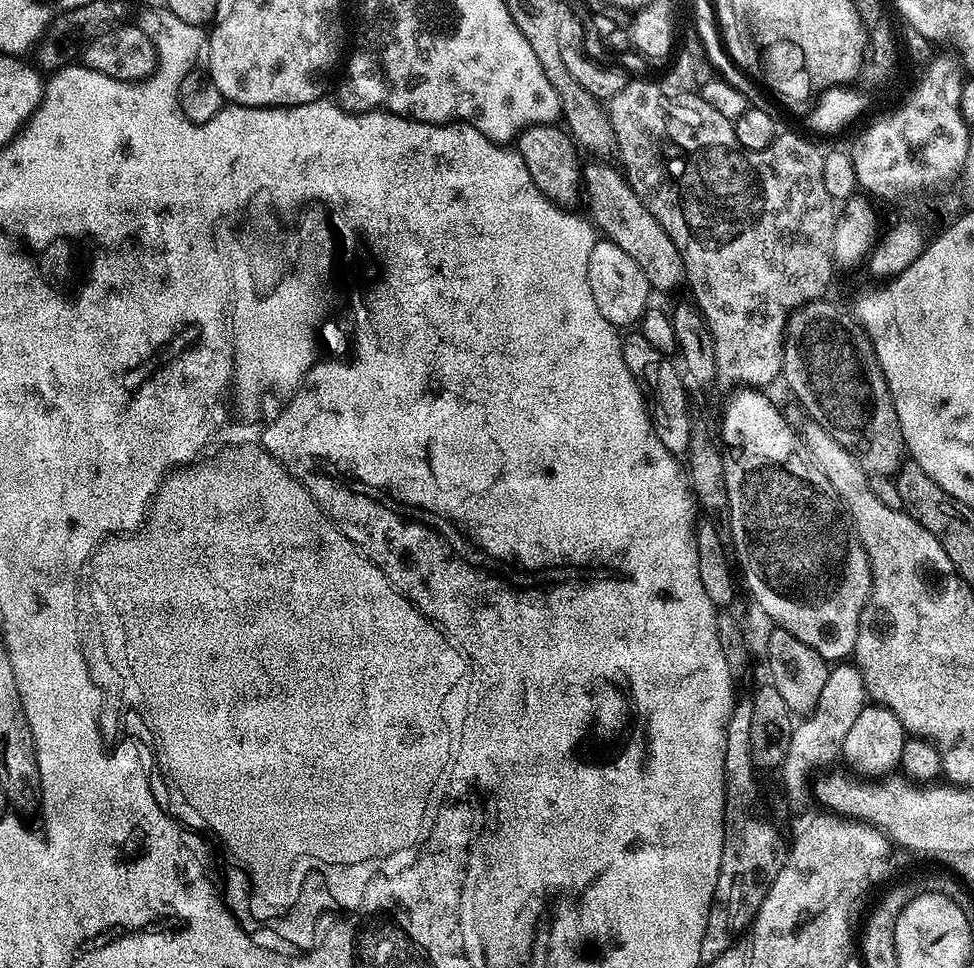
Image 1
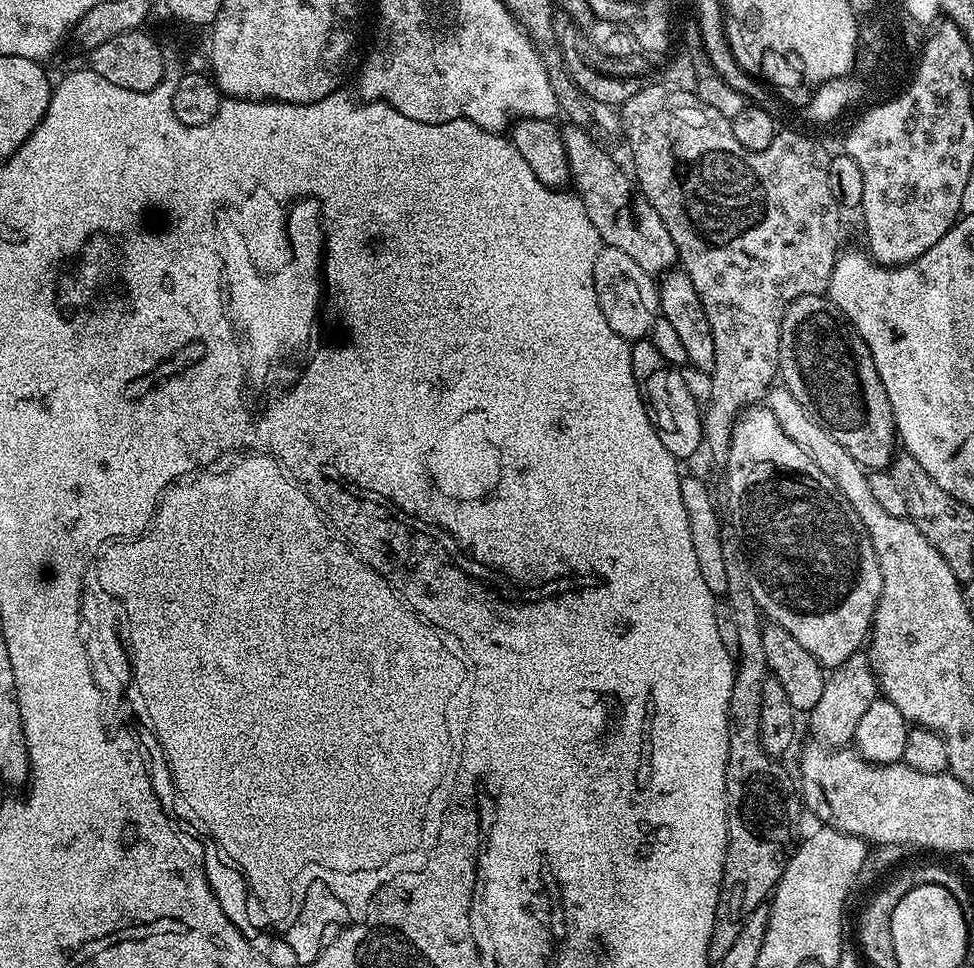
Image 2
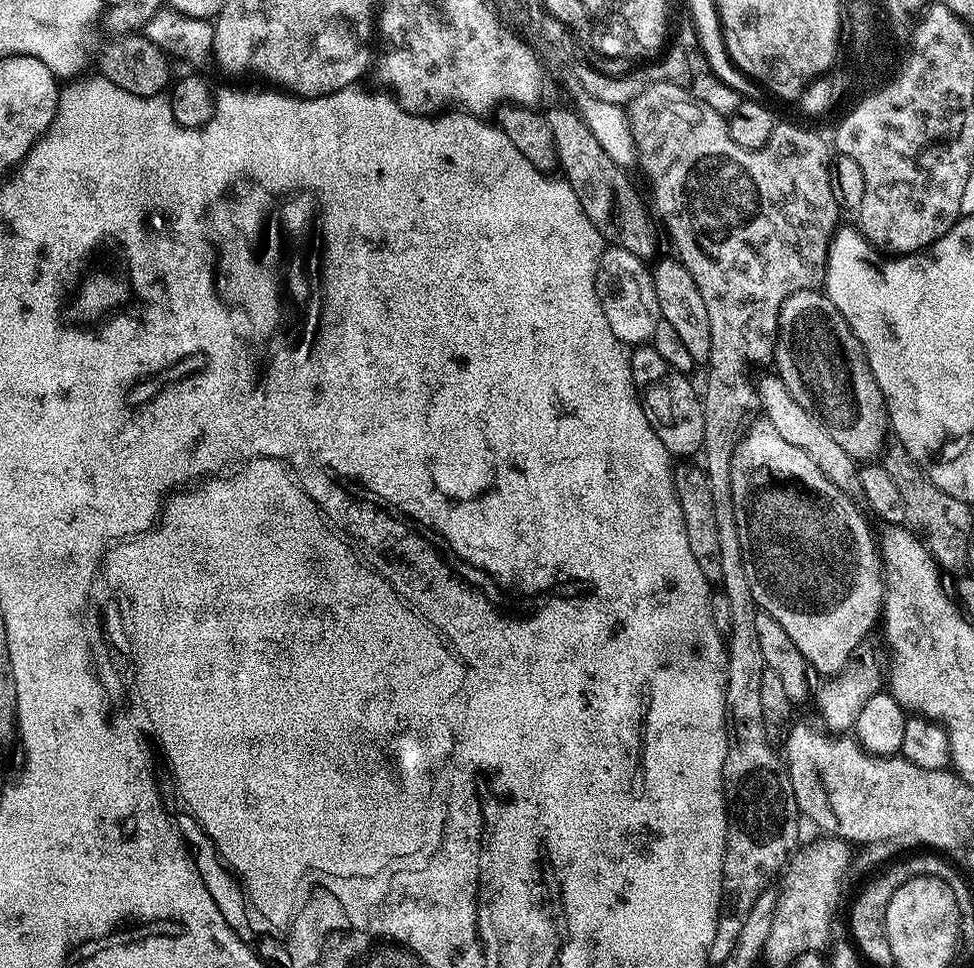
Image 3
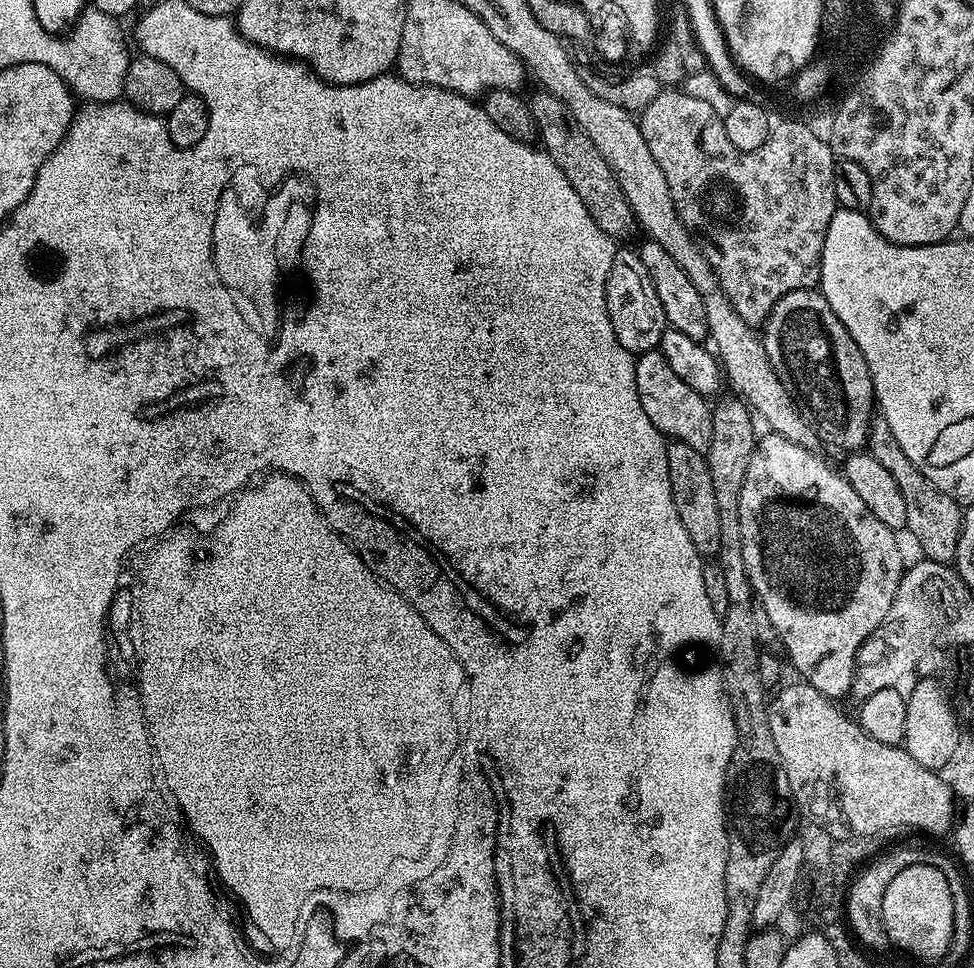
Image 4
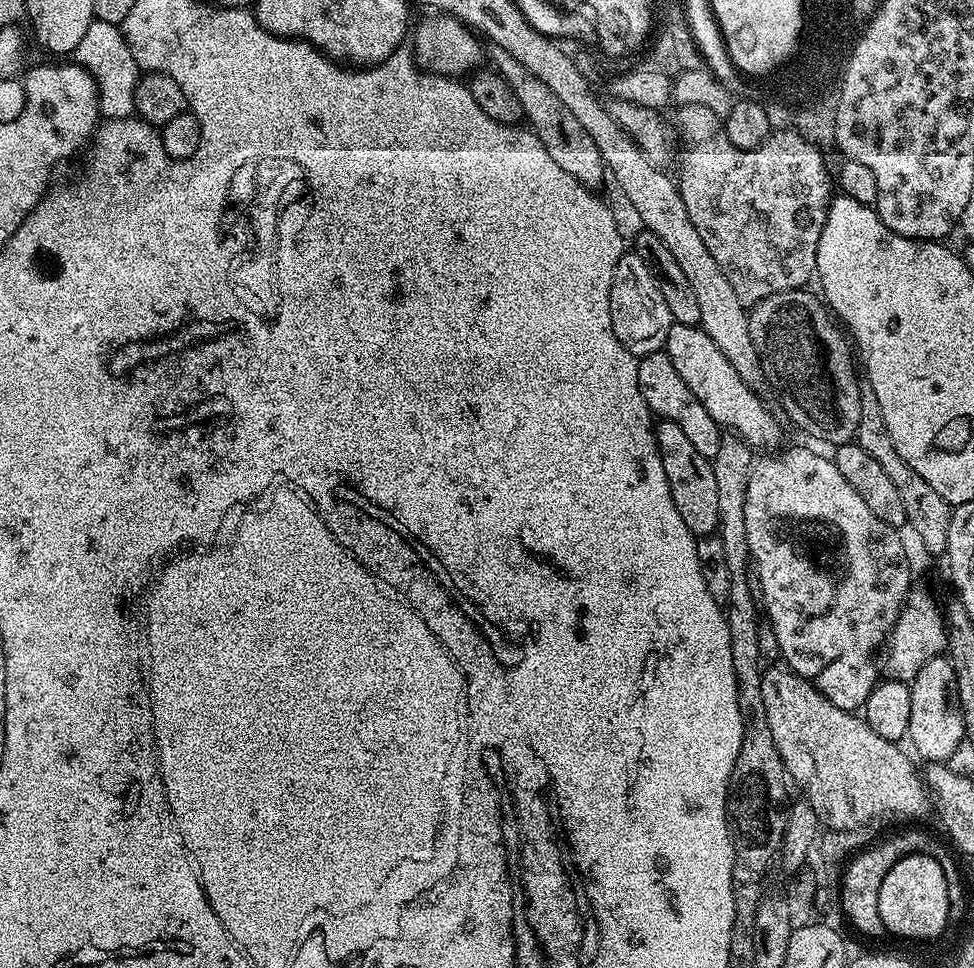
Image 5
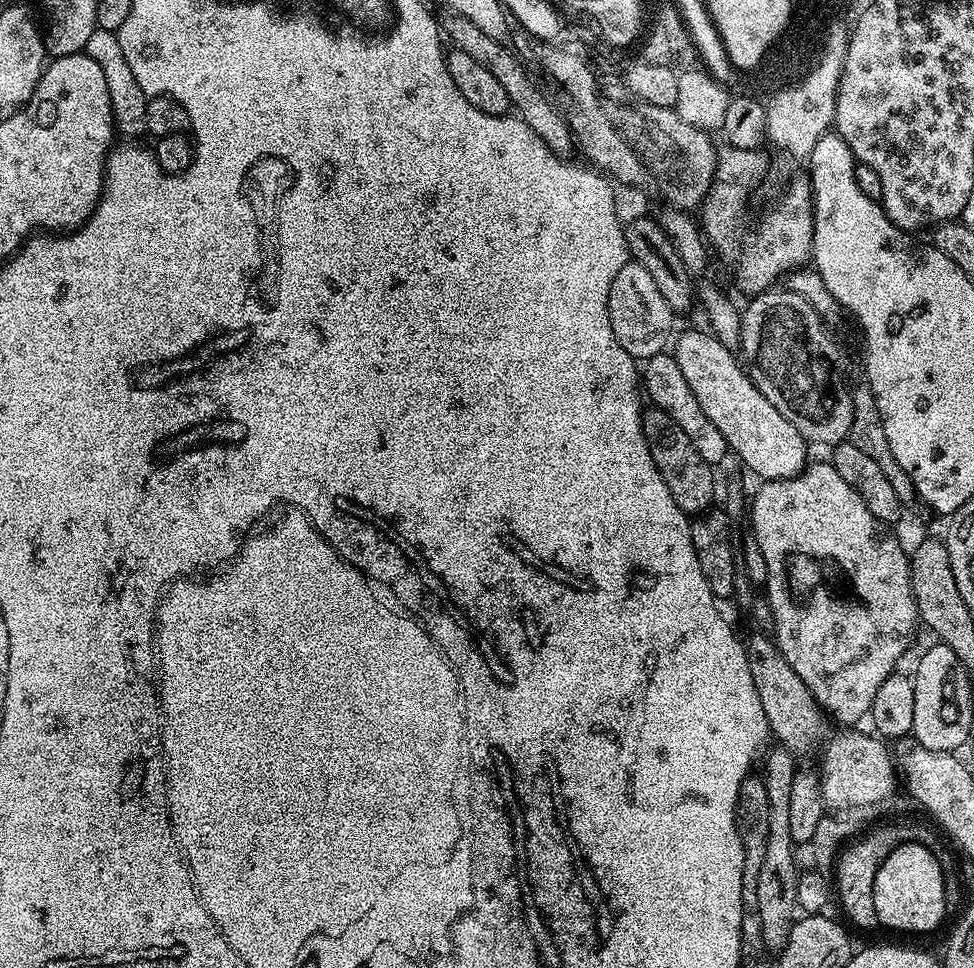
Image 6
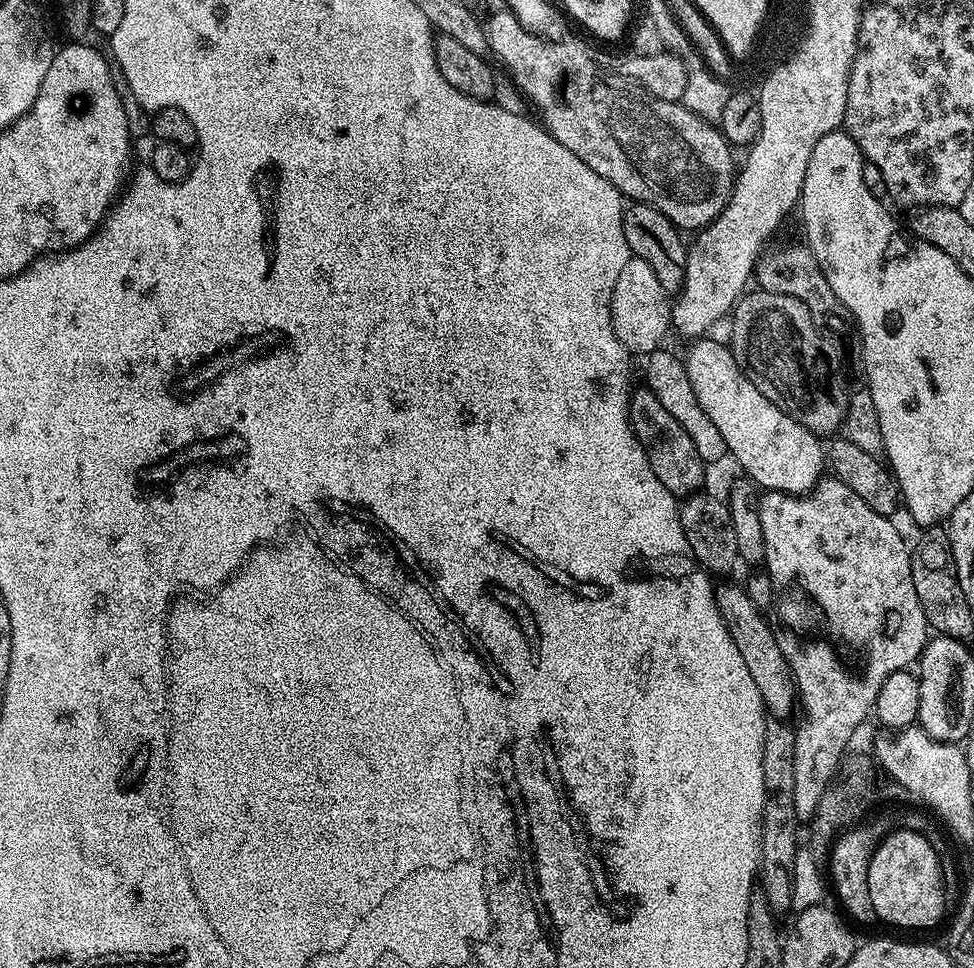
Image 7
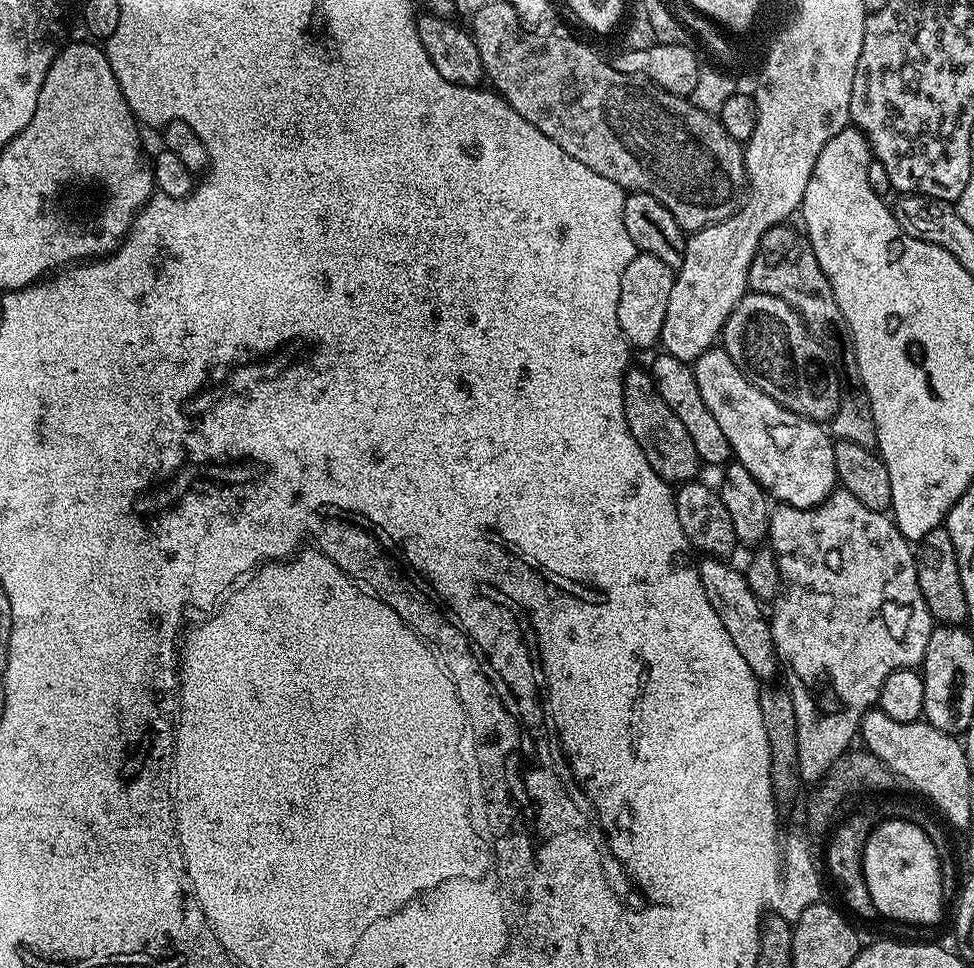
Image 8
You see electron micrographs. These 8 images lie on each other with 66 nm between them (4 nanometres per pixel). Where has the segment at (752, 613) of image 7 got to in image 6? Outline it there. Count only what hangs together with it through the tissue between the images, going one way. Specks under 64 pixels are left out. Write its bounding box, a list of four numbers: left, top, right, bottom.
[746,631,825,754]

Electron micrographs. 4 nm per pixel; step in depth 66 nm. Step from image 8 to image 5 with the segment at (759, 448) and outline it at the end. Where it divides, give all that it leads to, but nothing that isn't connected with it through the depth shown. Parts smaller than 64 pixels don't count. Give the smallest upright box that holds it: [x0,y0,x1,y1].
[663,322,779,450]

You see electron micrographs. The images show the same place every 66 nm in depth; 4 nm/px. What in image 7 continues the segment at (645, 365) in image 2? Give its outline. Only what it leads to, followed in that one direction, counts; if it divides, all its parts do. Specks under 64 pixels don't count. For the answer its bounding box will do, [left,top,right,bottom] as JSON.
[644,350,728,466]

